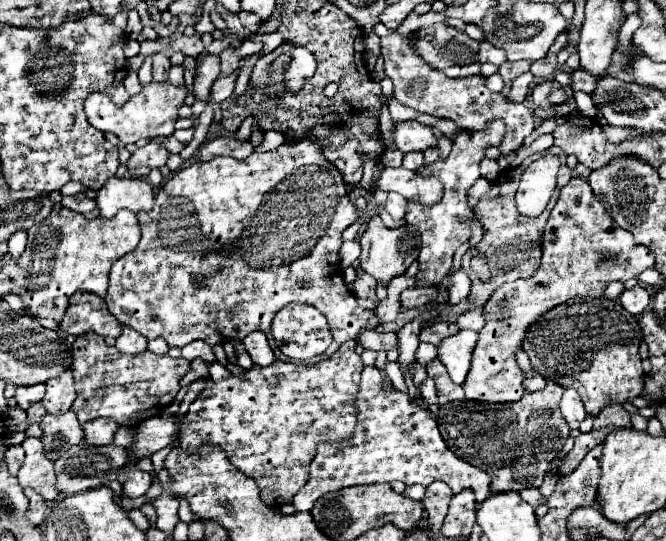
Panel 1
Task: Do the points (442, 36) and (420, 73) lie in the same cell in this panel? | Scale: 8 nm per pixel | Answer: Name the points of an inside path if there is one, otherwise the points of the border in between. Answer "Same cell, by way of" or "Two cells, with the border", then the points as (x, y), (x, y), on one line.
Two cells, with the border (410, 35), (410, 46), (412, 46), (413, 51), (429, 67), (434, 67), (437, 71), (440, 71), (440, 74), (450, 78), (463, 78), (480, 74)

